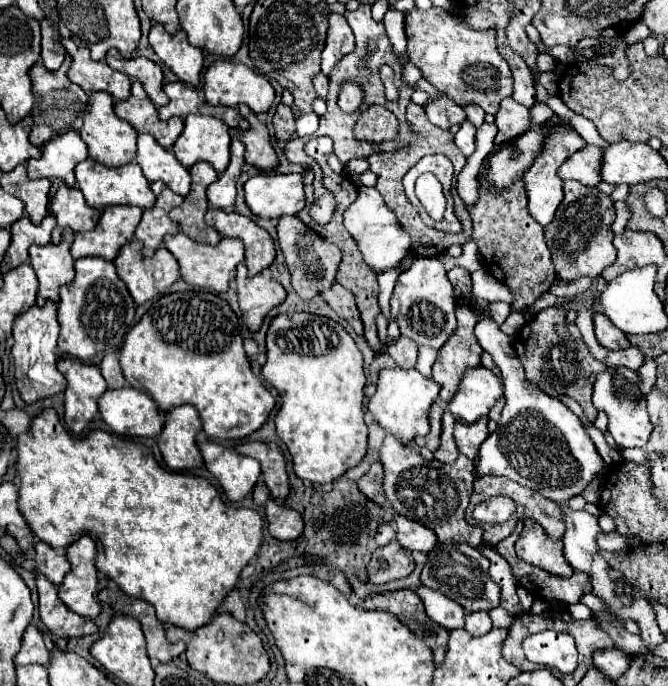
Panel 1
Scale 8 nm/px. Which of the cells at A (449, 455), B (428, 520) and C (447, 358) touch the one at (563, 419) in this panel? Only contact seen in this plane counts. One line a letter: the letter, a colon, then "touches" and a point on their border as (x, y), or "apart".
A: apart
B: touches (475, 468)
C: touches (475, 326)

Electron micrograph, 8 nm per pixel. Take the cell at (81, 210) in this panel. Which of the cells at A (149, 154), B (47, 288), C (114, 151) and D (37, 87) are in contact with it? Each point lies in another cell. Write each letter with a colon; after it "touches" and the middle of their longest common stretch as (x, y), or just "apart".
A: apart
B: touches (61, 234)
C: apart
D: apart

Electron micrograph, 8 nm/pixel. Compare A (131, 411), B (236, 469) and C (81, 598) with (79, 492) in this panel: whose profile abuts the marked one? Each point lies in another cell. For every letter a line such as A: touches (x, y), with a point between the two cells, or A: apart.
A: touches (120, 435)
B: touches (223, 496)
C: touches (95, 547)

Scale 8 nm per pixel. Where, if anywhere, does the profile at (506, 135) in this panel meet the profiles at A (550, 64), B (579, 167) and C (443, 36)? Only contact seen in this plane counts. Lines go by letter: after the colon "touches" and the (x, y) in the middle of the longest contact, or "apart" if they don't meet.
A: apart
B: apart
C: touches (500, 103)

